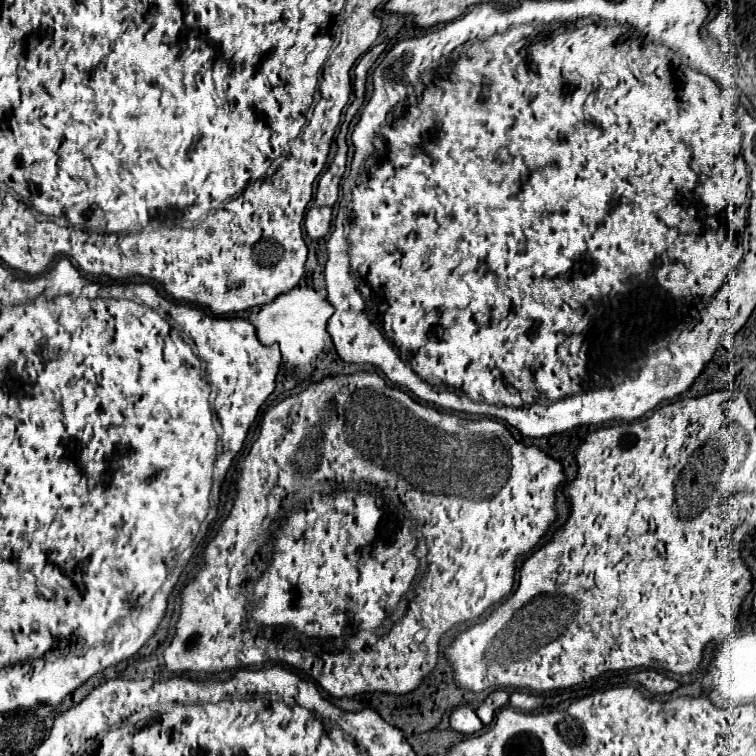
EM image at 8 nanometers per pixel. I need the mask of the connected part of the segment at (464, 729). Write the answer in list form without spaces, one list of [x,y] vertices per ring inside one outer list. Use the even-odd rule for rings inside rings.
[[[460,706],[450,714],[450,726],[462,734],[476,734],[484,728],[482,720],[470,706]]]

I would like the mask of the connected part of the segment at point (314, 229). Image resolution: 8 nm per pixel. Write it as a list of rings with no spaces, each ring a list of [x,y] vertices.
[[[312,206],[304,216],[304,228],[312,240],[318,240],[328,234],[332,222],[332,210],[330,208],[318,208]]]

